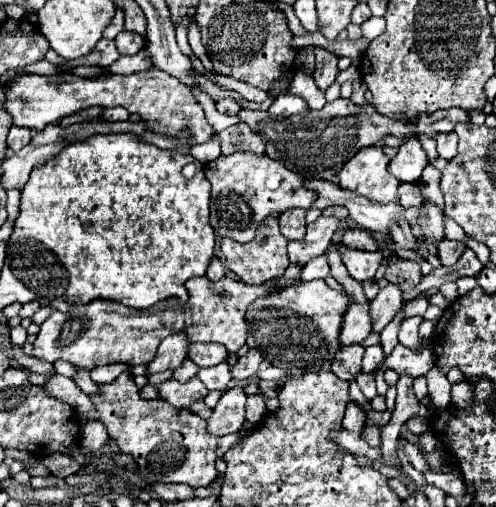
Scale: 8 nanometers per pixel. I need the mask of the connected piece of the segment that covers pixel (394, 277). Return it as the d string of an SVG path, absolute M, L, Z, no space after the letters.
M395 256L391 260L391 266L389 266L385 278L391 280L391 282L395 282L395 284L399 284L399 288L403 292L409 292L411 288L415 288L421 282L423 274L421 274L421 270L419 270L419 266L415 262L401 262Z

